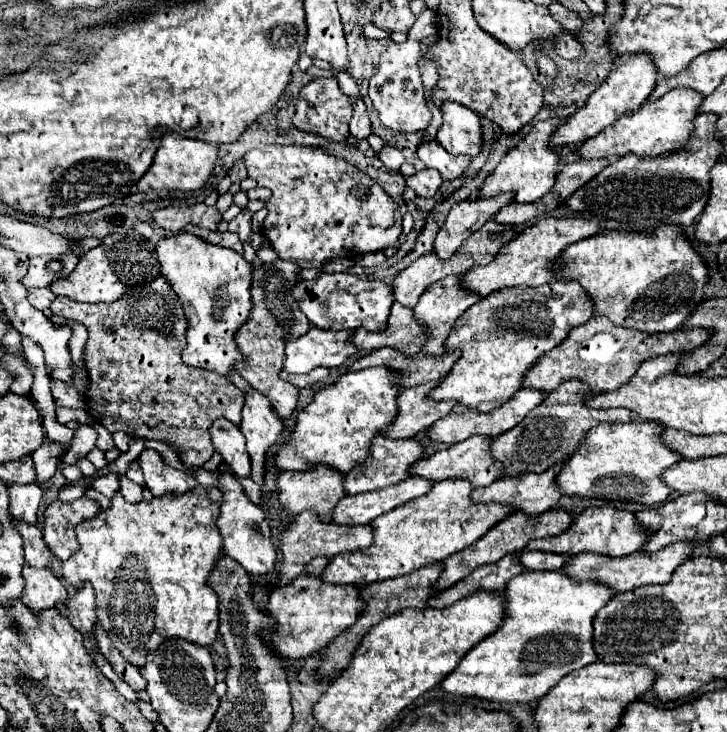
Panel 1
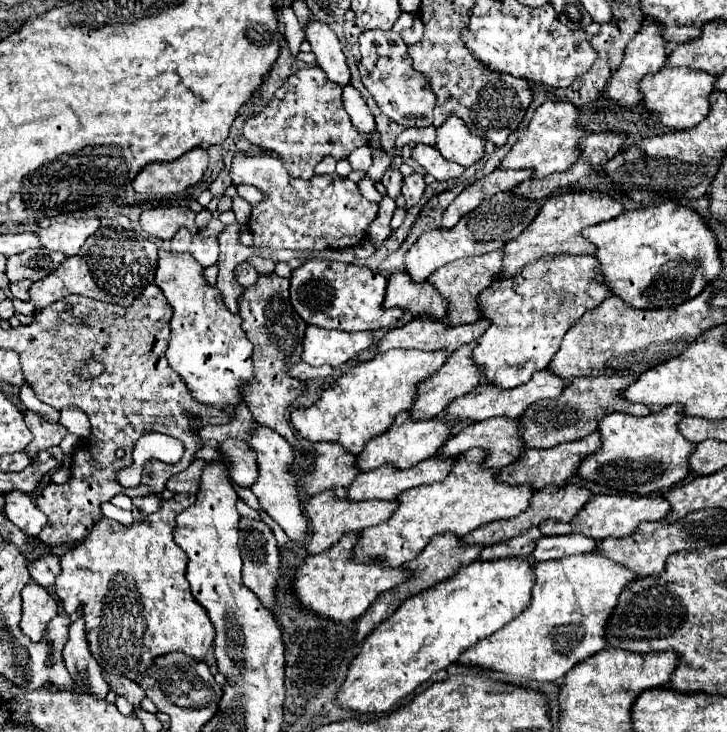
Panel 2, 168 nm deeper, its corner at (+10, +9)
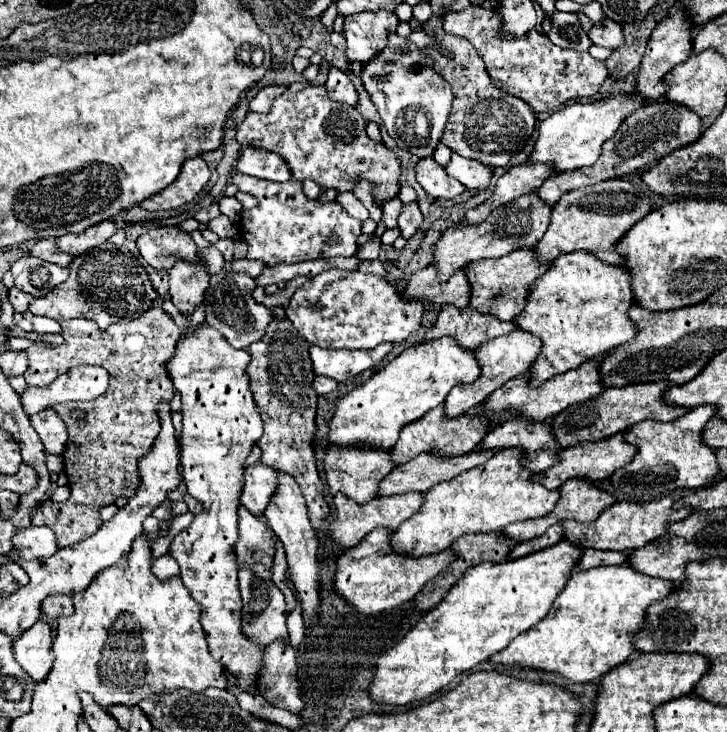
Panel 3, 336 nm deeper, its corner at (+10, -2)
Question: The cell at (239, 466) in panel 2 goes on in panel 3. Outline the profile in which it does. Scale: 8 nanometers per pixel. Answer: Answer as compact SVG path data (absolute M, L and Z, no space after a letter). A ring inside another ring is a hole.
M262 462L248 466L248 474L244 474L242 488L242 506L246 506L252 514L262 514L266 502L274 494L276 488L276 472Z

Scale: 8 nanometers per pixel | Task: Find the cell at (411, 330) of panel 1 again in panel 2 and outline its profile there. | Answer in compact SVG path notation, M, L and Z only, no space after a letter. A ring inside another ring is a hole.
M394 271L390 275L386 289L386 307L400 307L416 317L446 317L446 301L438 297L438 289L434 289L430 281L412 281L412 277L406 271Z

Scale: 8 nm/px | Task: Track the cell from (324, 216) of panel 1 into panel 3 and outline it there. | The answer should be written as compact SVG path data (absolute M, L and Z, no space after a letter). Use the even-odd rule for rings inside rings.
M236 174L232 184L240 192L248 192L258 200L258 206L242 210L238 230L248 242L246 258L258 258L268 266L282 262L302 262L314 258L334 258L334 256L354 256L358 252L358 236L362 234L362 222L352 218L348 210L332 200L320 202L310 200L302 192L302 184L294 178L288 182L272 182L246 174Z

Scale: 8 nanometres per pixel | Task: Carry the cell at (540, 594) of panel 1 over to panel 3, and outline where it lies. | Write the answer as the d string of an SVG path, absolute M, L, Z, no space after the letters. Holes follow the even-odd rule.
M600 566L600 568L590 568L590 570L580 570L572 572L566 580L566 586L560 590L556 596L552 610L546 614L544 620L540 620L536 626L530 630L522 632L514 642L510 642L502 652L494 654L490 662L494 664L508 664L516 666L520 670L532 668L532 670L542 670L548 674L558 674L566 680L572 682L594 682L606 670L626 662L636 650L632 646L632 632L642 628L644 612L650 602L666 598L676 586L672 582L644 576L640 572L634 572L630 566Z

